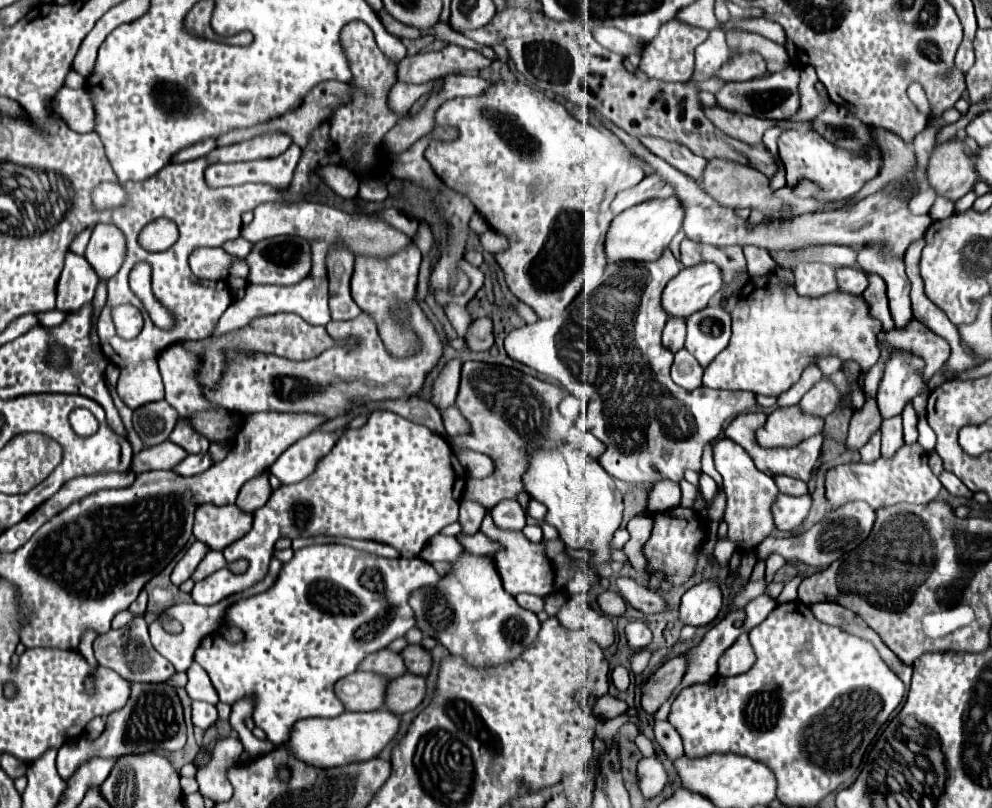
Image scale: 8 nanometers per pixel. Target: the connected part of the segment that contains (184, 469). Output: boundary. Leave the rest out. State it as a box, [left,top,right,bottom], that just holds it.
[174,452,212,476]

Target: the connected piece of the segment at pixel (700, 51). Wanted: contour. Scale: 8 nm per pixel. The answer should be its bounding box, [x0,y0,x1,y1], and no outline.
[692,30,728,80]

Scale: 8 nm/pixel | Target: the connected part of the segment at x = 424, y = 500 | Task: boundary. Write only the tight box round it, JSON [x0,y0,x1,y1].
[192,410,466,606]

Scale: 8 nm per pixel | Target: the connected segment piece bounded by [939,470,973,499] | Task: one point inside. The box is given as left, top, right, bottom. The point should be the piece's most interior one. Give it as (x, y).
(949, 481)

